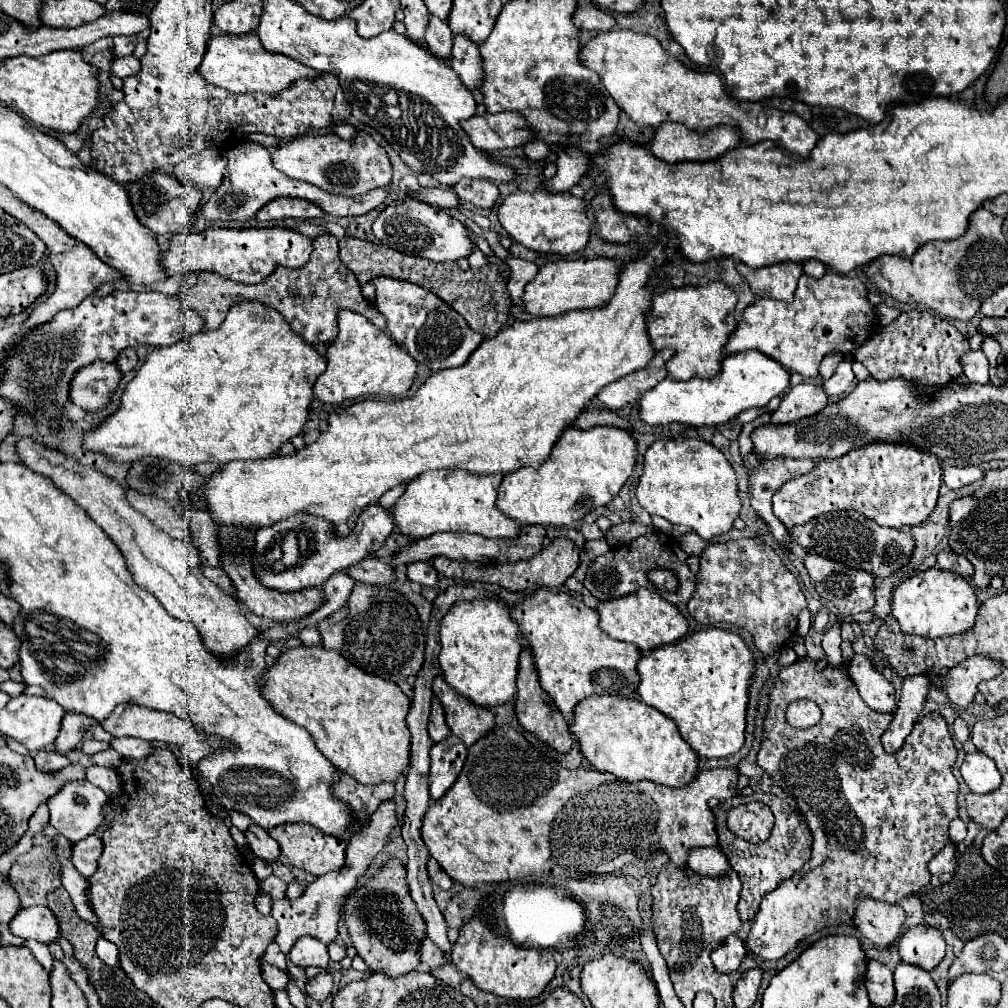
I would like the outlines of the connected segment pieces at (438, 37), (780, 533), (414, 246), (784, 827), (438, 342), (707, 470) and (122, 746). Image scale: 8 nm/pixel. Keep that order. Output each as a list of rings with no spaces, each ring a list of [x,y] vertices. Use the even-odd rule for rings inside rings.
[[[430,15],[428,29],[424,33],[426,43],[430,45],[430,51],[444,63],[452,61],[452,31],[446,21],[440,21],[438,17]]]
[[[780,457],[780,459],[764,459],[760,461],[758,467],[754,467],[748,473],[748,489],[750,489],[750,503],[754,511],[770,525],[772,535],[776,537],[778,543],[784,547],[796,545],[792,541],[790,531],[784,527],[784,523],[772,513],[772,495],[792,477],[804,475],[814,467],[814,461],[810,459],[790,459],[790,457]]]
[[[406,197],[404,201],[394,201],[390,203],[374,221],[372,225],[374,237],[406,255],[418,255],[430,261],[458,261],[460,257],[468,257],[472,253],[472,241],[468,239],[468,229],[448,215],[444,209],[428,205],[424,201]]]
[[[752,793],[752,795],[736,795],[734,799],[728,799],[728,801],[722,801],[718,807],[712,809],[714,817],[716,817],[716,831],[718,831],[718,845],[722,849],[722,853],[728,857],[732,869],[738,873],[740,881],[742,881],[742,891],[740,891],[740,901],[738,901],[738,915],[742,921],[752,921],[754,913],[758,911],[758,905],[762,901],[762,897],[770,891],[774,891],[780,881],[792,877],[796,871],[802,869],[802,865],[808,861],[810,857],[810,845],[812,845],[812,835],[810,835],[810,829],[806,825],[806,821],[802,819],[800,813],[796,813],[786,801],[778,799],[776,795],[772,793]],[[750,801],[762,801],[766,803],[774,817],[776,817],[776,823],[774,823],[774,829],[772,829],[772,835],[768,841],[760,843],[760,845],[752,845],[752,843],[746,843],[742,841],[740,837],[736,837],[734,833],[728,833],[726,829],[726,811],[734,805],[742,805],[742,803],[750,803]]]
[[[378,277],[372,281],[376,287],[376,307],[388,319],[388,331],[398,345],[402,345],[418,363],[424,363],[432,373],[460,367],[468,361],[472,351],[482,343],[482,335],[472,331],[470,325],[450,305],[424,287],[416,287],[408,281]]]
[[[702,439],[654,441],[644,455],[644,473],[638,481],[636,497],[650,515],[660,515],[674,525],[690,527],[706,541],[730,531],[742,509],[732,465],[712,443]]]
[[[118,737],[110,741],[110,747],[114,751],[118,751],[124,759],[136,759],[142,761],[144,757],[152,755],[152,743],[144,741],[144,739],[132,739],[132,737]]]

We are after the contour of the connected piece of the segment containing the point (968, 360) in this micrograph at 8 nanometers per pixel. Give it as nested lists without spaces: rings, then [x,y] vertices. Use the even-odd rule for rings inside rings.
[[[968,351],[964,357],[960,357],[960,365],[964,375],[972,383],[988,383],[990,381],[990,363],[982,351]]]

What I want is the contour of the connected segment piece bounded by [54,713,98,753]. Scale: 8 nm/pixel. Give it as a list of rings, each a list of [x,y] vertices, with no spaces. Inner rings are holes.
[[[66,713],[62,719],[62,729],[60,735],[56,737],[56,751],[58,753],[68,753],[72,747],[76,747],[80,741],[84,741],[86,731],[98,725],[98,721],[92,721],[92,717],[84,717],[82,713]]]

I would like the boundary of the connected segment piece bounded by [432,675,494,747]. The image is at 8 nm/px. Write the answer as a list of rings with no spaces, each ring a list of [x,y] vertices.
[[[438,675],[432,683],[434,695],[440,699],[444,711],[446,711],[446,723],[458,739],[466,743],[466,747],[474,745],[480,735],[488,733],[494,725],[494,713],[486,707],[480,707],[466,697],[460,697],[456,689],[450,689],[450,685],[444,681],[442,675]]]

